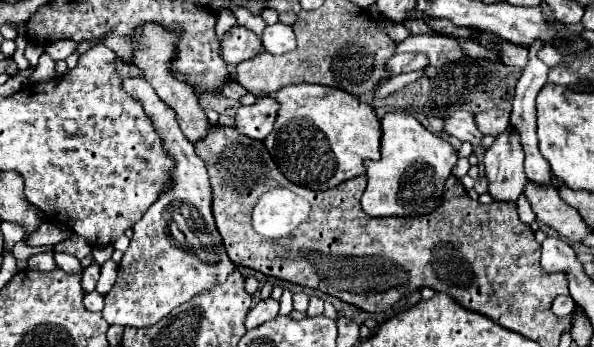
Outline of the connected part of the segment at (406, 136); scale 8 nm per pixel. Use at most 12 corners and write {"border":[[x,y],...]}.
{"border":[[408,113],[380,119],[372,217],[432,213],[458,157]]}

